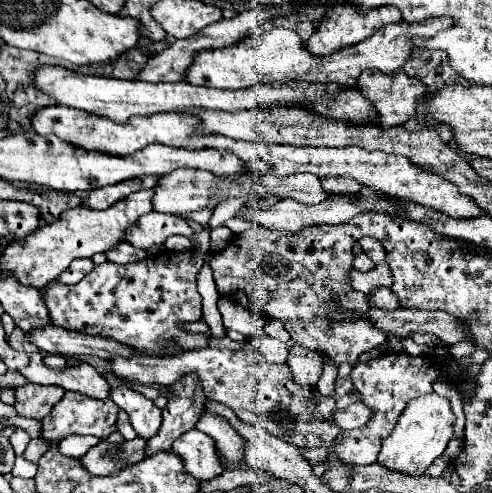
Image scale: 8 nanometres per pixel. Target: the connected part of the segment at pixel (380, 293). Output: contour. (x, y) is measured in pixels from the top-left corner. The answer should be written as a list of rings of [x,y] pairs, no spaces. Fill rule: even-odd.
[[[378,287],[378,289],[372,289],[368,295],[366,295],[368,303],[372,307],[378,307],[378,309],[396,309],[400,305],[398,301],[398,295],[392,291],[392,289],[386,289],[386,287]]]

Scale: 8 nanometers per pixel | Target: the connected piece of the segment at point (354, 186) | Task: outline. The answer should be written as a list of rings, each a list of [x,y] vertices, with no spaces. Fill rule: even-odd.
[[[347,176],[322,178],[321,184],[326,191],[332,194],[354,194],[360,189],[360,185]]]

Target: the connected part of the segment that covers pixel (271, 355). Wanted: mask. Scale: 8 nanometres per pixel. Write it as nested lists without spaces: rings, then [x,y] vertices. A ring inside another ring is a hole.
[[[258,337],[252,343],[254,343],[254,347],[260,349],[260,353],[264,355],[264,359],[268,363],[286,363],[286,357],[288,357],[286,343],[276,341],[272,337]]]

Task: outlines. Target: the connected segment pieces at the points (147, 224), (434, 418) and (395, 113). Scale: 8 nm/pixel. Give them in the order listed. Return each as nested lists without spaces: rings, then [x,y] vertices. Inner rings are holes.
[[[146,213],[136,225],[128,227],[122,241],[130,243],[132,247],[146,249],[154,243],[164,243],[170,235],[184,235],[192,239],[192,229],[186,225],[184,219],[176,215],[162,215],[162,213]]]
[[[430,393],[422,395],[418,399],[412,399],[408,403],[406,411],[402,411],[394,431],[382,441],[382,449],[378,453],[378,463],[386,469],[400,471],[412,477],[424,475],[424,471],[430,467],[430,463],[440,457],[448,445],[448,441],[454,437],[454,413],[450,409],[448,399]]]
[[[362,71],[358,75],[356,89],[372,103],[372,107],[376,111],[374,125],[378,125],[382,129],[402,125],[410,117],[414,117],[414,101],[418,101],[418,99],[422,99],[422,95],[426,95],[426,87],[422,85],[422,81],[416,77],[408,77],[406,73],[382,75],[378,71]]]

